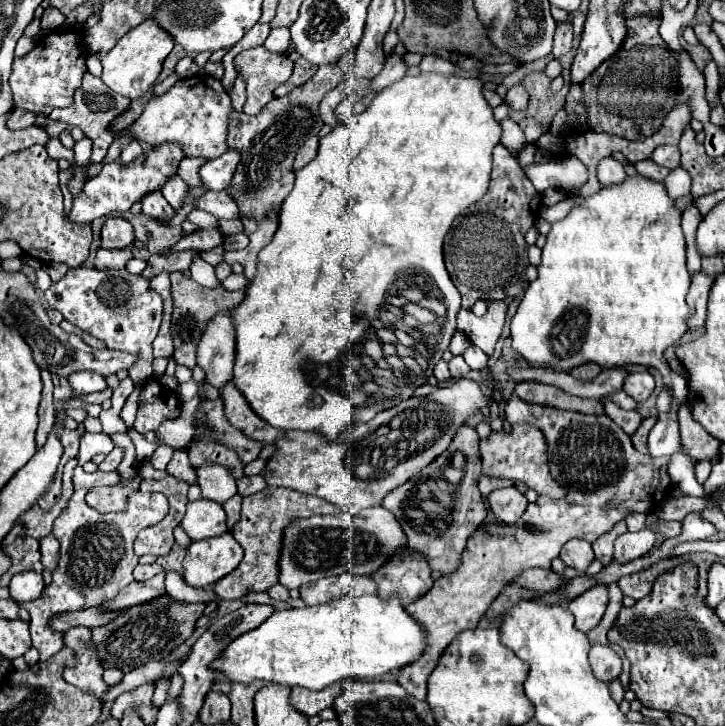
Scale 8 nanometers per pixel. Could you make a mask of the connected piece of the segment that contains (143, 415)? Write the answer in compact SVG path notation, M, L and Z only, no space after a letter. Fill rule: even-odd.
M152 379L140 393L138 415L134 421L134 429L140 433L156 431L164 419L174 419L180 415L180 401L172 395L170 389L160 387L156 379ZM150 387L150 389L148 389Z

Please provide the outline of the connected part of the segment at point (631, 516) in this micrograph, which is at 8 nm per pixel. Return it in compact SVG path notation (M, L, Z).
M628 513L624 517L624 523L628 525L628 531L640 531L640 529L644 529L644 521L646 521L644 513Z

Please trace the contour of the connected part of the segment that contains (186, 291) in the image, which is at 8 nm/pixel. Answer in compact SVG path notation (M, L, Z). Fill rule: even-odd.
M178 271L170 273L170 281L172 281L172 301L174 301L172 325L170 325L170 333L174 339L174 359L180 365L186 365L192 369L196 365L196 343L200 341L200 335L202 335L206 321L220 309L236 307L244 299L244 293L242 291L228 293L224 287L206 289L200 283L196 283L192 277L186 277Z

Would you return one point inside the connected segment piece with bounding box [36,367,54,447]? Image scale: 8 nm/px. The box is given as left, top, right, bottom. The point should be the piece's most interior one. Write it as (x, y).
(46, 412)

